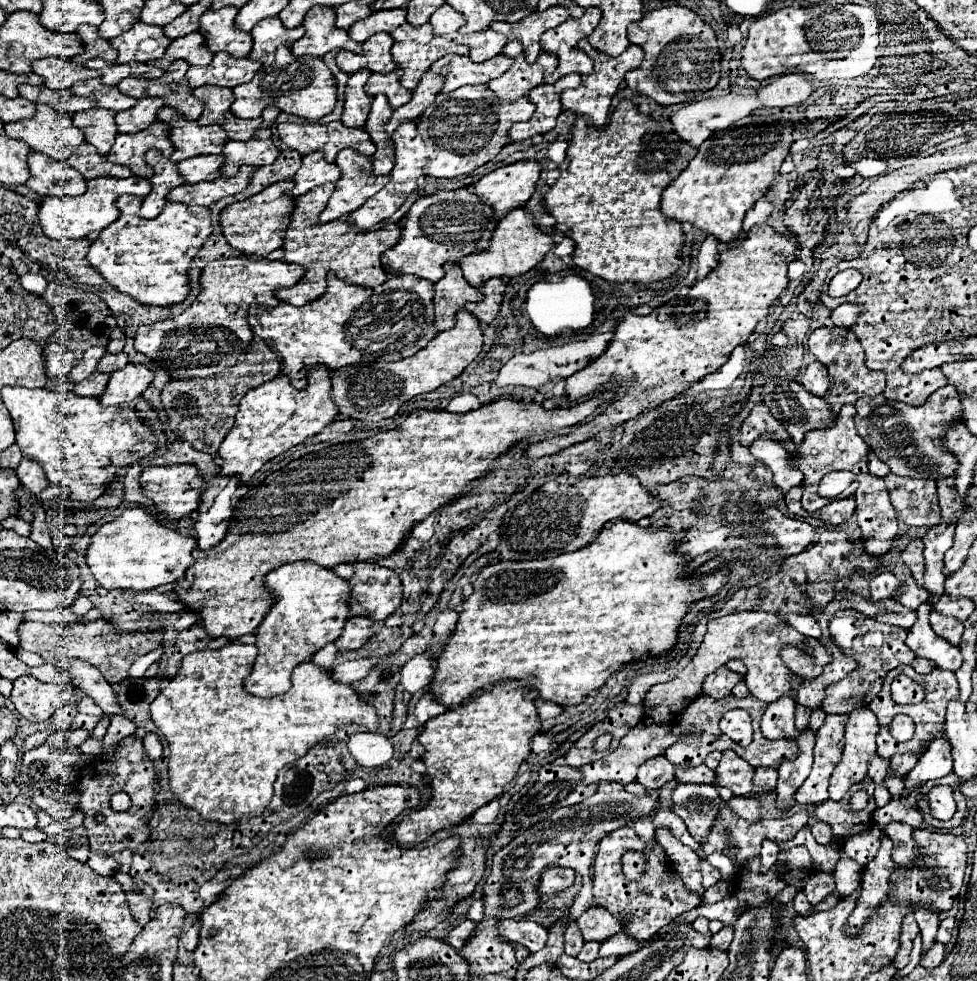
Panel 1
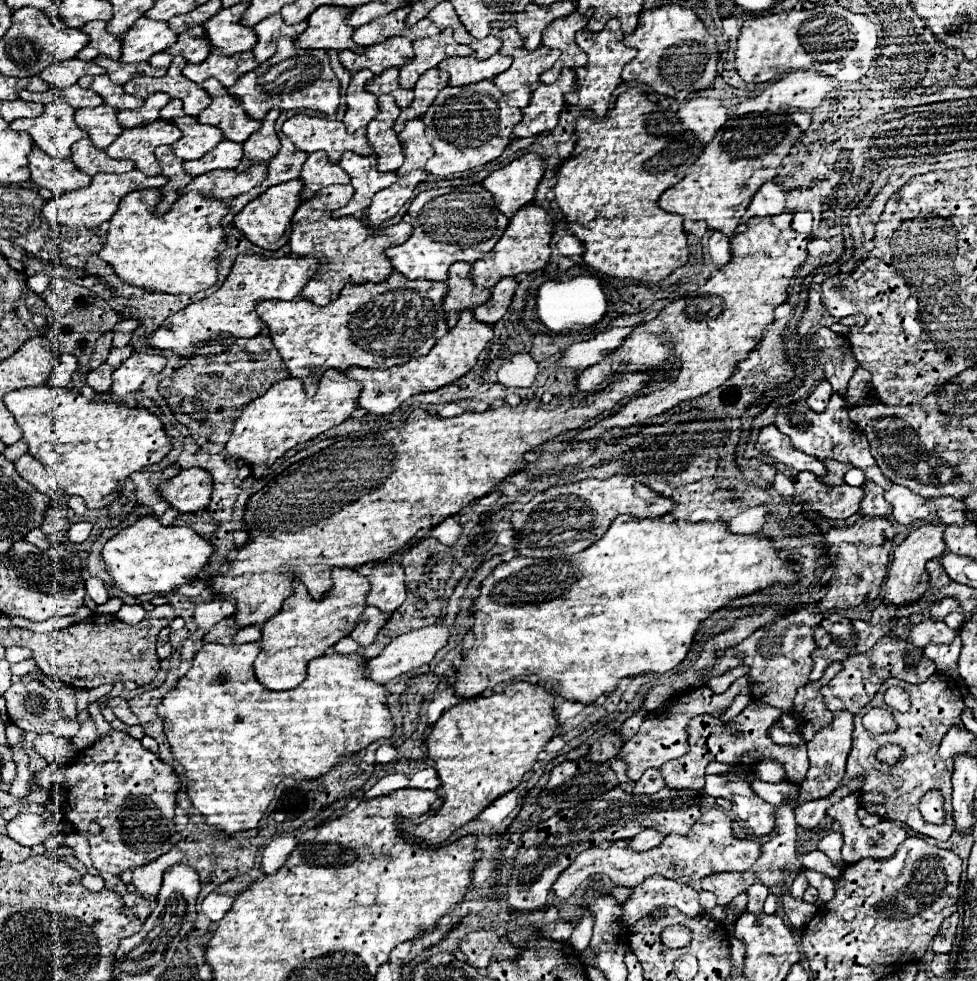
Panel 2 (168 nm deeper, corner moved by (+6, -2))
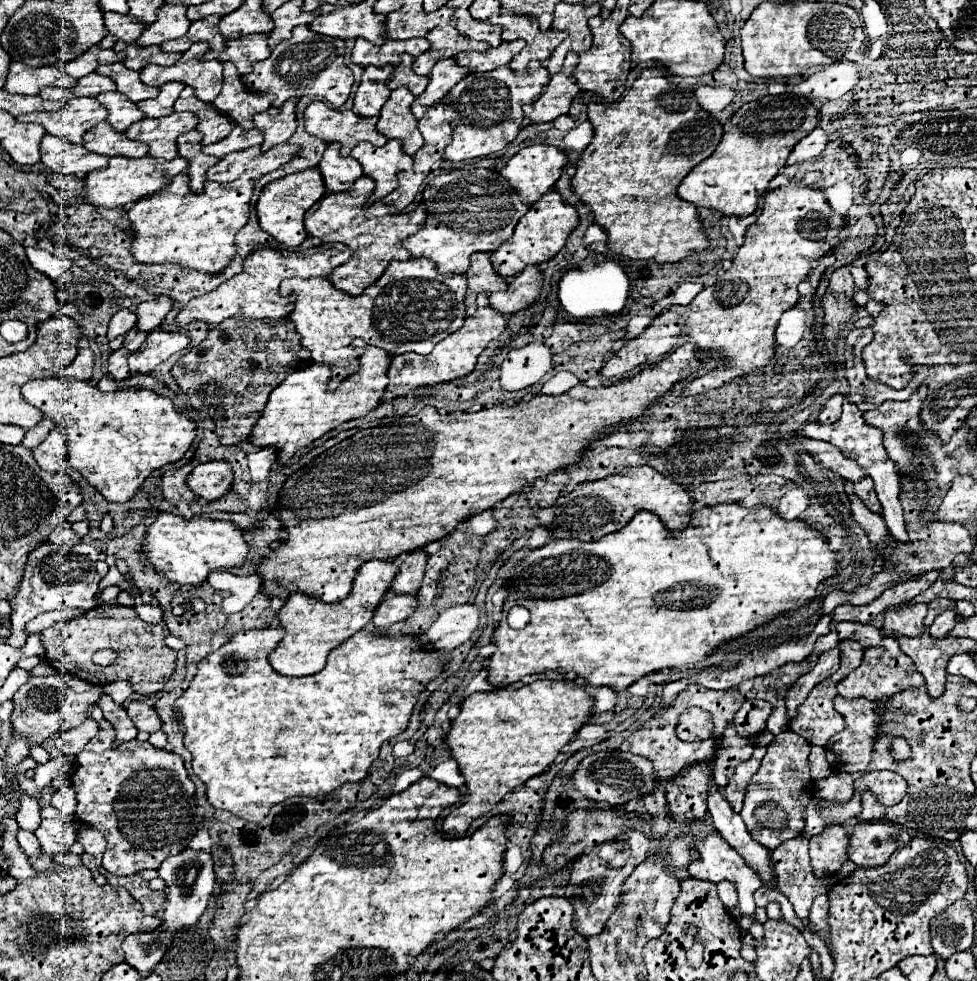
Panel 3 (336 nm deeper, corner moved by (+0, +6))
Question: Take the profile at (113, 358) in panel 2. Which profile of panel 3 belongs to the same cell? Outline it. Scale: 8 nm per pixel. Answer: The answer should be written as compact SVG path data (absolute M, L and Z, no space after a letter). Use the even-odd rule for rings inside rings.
M136 326L126 334L126 338L124 338L124 346L130 350L130 352L136 352L140 346L142 346L142 342L146 340L146 332L142 332L142 330L138 330Z

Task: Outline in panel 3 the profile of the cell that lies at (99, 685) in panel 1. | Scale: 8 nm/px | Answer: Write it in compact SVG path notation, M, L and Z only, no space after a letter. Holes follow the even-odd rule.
M128 702L128 716L132 718L132 722L138 730L144 730L148 734L158 732L162 726L158 714L154 712L152 704L148 704L148 702Z

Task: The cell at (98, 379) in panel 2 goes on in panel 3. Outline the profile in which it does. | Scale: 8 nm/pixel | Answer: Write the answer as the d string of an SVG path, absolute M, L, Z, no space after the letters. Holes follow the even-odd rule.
M118 348L116 352L112 352L112 356L108 358L108 372L114 380L124 380L130 376L130 368L128 368L128 356L130 350L128 348Z

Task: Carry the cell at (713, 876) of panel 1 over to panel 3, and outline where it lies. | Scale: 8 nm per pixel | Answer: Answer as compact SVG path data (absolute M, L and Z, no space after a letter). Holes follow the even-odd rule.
M720 882L718 884L718 896L726 908L732 908L738 904L738 894L732 882Z

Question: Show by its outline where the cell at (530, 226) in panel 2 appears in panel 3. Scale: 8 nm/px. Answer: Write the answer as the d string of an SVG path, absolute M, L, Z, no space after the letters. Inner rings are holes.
M550 190L538 202L534 202L530 210L522 216L522 220L514 230L514 236L506 244L502 244L498 250L492 252L494 270L504 278L512 278L530 264L542 264L554 258L566 244L566 238L570 236L570 232L578 226L578 222L580 222L578 210L568 202L564 202L564 198L556 190Z

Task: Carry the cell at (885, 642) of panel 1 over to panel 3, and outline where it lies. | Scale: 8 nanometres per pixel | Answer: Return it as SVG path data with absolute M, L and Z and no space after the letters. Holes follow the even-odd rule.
M884 638L882 646L878 648L868 648L864 652L862 664L850 672L840 684L838 684L838 694L844 698L858 698L866 696L870 700L878 700L884 696L892 696L896 692L902 692L906 688L916 688L924 684L924 676L916 672L914 662L900 650L898 642L894 638Z

